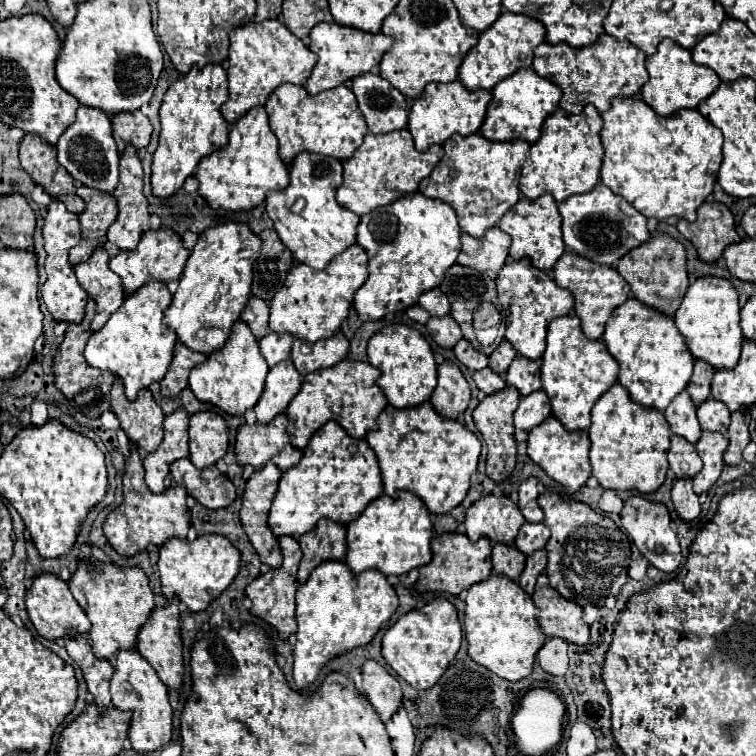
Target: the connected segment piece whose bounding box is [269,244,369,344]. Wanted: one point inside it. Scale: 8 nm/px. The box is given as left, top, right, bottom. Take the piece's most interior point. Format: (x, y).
(311, 305)

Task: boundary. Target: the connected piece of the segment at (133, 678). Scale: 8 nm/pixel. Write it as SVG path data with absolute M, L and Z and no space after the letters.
M137 648L119 650L115 656L115 672L111 678L113 704L121 710L133 710L129 738L137 752L153 752L171 740L171 704L167 696L167 686L159 680L157 672L139 656Z

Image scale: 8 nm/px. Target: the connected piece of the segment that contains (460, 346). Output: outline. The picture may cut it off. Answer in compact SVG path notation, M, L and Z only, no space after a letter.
M463 338L455 344L453 352L455 352L457 360L461 364L465 364L469 370L481 370L489 364L489 356L483 354L481 350L477 350L469 340L463 340Z

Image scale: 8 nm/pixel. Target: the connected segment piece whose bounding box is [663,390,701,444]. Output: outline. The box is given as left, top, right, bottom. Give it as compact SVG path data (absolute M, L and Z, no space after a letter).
M687 390L679 392L679 396L675 396L675 400L671 400L671 404L665 408L665 418L671 426L671 432L677 436L683 436L689 442L697 442L701 436L701 428L697 422L697 414L695 414L695 404L691 404L691 396L687 396Z

